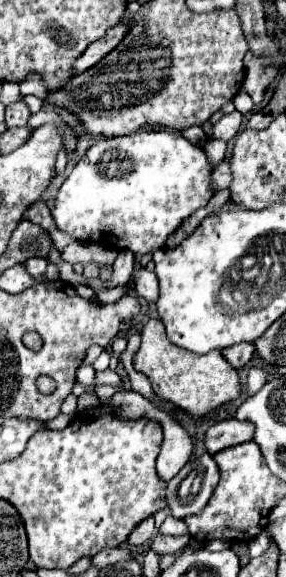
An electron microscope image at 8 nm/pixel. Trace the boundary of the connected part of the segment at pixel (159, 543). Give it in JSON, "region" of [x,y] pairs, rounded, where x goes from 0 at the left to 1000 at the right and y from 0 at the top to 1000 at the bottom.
{"region":[[[549,924],[528,938],[528,955],[577,962],[577,958],[619,958],[619,951],[633,951],[654,941],[654,931],[591,931],[591,927],[563,927]]]}

